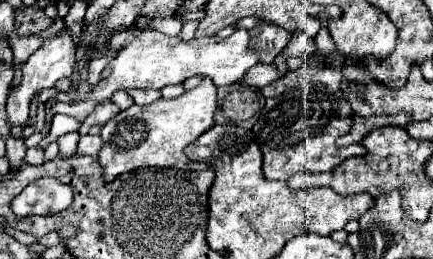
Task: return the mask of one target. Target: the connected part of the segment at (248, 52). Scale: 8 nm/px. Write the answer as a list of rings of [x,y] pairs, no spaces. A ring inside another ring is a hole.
[[[132,27],[116,32],[108,41],[108,50],[117,51],[109,66],[111,74],[101,78],[97,98],[111,100],[117,90],[133,90],[133,88],[163,88],[169,84],[179,84],[189,76],[209,76],[215,86],[229,86],[239,82],[243,74],[257,64],[257,52],[249,48],[249,32],[239,28],[229,38],[209,36],[183,42],[181,38],[165,36],[157,30],[140,30]]]

